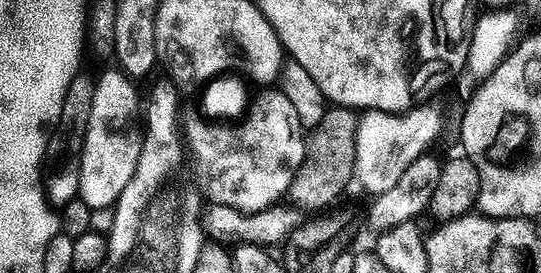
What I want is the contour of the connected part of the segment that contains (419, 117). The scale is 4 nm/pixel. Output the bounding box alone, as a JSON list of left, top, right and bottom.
[353,105,441,195]

